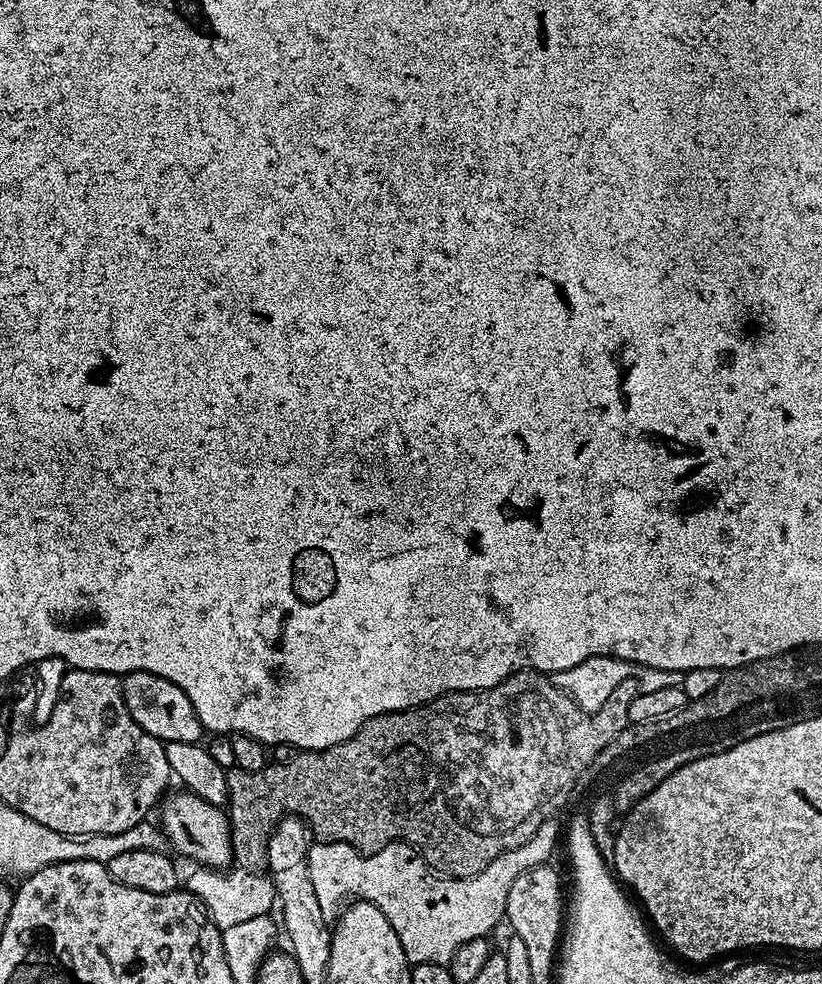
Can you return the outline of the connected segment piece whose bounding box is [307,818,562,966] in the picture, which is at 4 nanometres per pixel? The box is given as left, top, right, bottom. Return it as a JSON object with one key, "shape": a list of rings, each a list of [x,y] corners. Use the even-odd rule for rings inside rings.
{"shape":[[[553,818],[542,822],[542,826],[538,826],[522,846],[506,850],[477,876],[449,878],[437,874],[412,845],[403,842],[386,845],[382,850],[371,853],[370,859],[348,844],[316,842],[308,850],[308,877],[310,882],[314,882],[318,906],[322,906],[322,914],[326,918],[337,915],[340,900],[369,900],[382,910],[382,914],[386,914],[390,926],[394,926],[394,934],[398,934],[398,942],[402,942],[409,965],[448,966],[458,946],[479,936],[487,937],[488,931],[499,920],[505,919],[514,878],[551,861],[548,859],[555,854],[556,843],[562,840],[562,824],[558,820]]]}

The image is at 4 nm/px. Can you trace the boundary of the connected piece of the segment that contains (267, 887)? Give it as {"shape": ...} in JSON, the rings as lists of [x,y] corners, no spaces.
{"shape":[[[203,866],[194,870],[196,871],[189,878],[187,875],[185,879],[185,889],[201,902],[209,919],[221,931],[251,918],[257,918],[264,914],[269,915],[275,907],[276,888],[273,886],[271,877],[265,873],[241,868],[220,871]]]}

